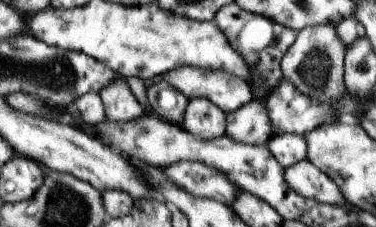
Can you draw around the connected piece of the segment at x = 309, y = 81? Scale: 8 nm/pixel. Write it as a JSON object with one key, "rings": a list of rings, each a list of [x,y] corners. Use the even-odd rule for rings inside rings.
{"rings":[[[333,24],[305,27],[279,61],[279,73],[313,102],[333,103],[346,91],[342,79],[346,46],[337,38]]]}

